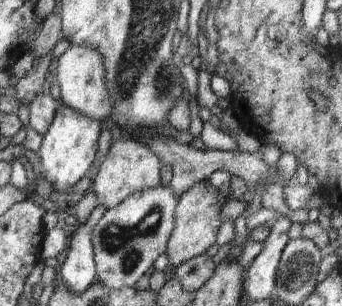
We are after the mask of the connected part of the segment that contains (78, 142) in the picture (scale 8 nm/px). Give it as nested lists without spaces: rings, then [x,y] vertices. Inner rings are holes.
[[[58,102],[56,115],[37,152],[42,165],[42,179],[52,184],[52,192],[68,193],[71,187],[89,173],[96,159],[98,138],[103,125],[100,121],[88,119],[72,107]]]

